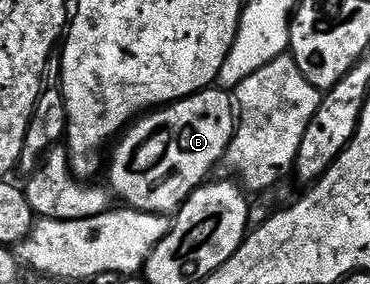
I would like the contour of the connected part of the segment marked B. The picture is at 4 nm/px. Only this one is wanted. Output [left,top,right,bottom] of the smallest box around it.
[109,87,236,214]

